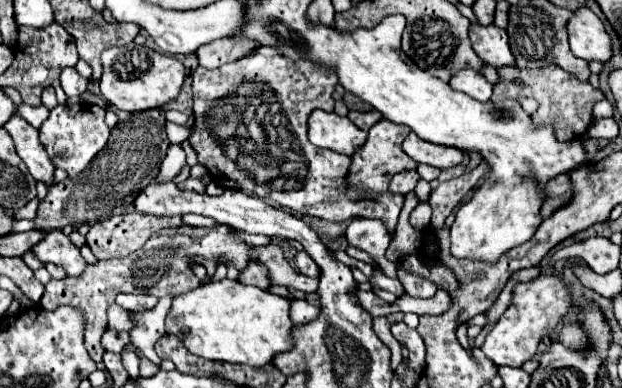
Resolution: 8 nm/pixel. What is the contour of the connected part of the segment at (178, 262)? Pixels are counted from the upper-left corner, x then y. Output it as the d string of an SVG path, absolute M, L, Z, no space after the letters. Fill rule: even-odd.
M183 225L177 229L165 229L165 231L155 233L139 251L131 253L129 257L99 261L97 265L87 265L79 277L67 277L63 281L51 279L45 285L45 295L43 295L39 305L47 311L53 311L61 305L83 309L87 313L85 347L89 351L89 357L95 363L101 363L103 353L105 353L105 349L101 345L101 335L107 329L107 309L111 303L115 303L117 293L147 293L147 295L155 295L155 297L187 293L193 287L201 285L201 281L195 277L195 273L189 267L193 255L217 259L219 263L225 263L227 267L235 267L239 271L243 271L247 267L247 259L251 255L255 255L259 263L267 265L273 285L293 287L293 289L299 289L303 293L315 293L317 285L319 285L317 279L295 273L295 269L283 257L281 247L277 247L273 243L265 245L265 247L249 247L239 237L235 237L231 233L231 227L219 225L217 229L205 229L205 227Z

